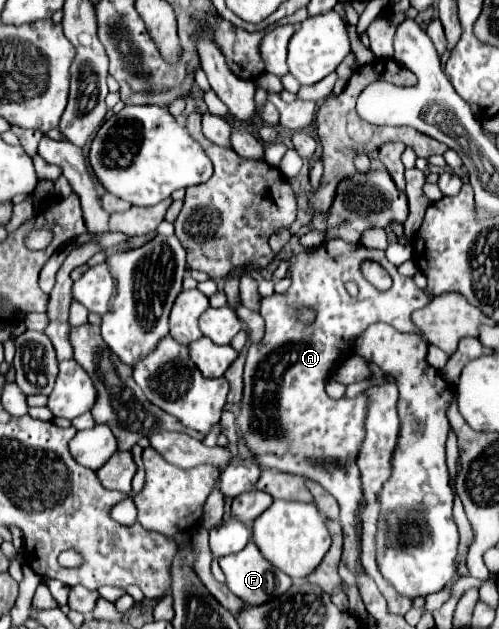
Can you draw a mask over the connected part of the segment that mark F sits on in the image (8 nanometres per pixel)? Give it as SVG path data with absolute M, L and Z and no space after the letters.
M249 542L247 548L243 548L243 552L237 552L235 556L221 558L219 566L227 578L225 582L227 582L229 590L249 606L265 604L267 600L287 592L287 588L291 586L291 578L285 572L281 572L279 568L275 568L273 564L267 564L267 560L263 560L263 554L259 552L259 548L253 542Z

